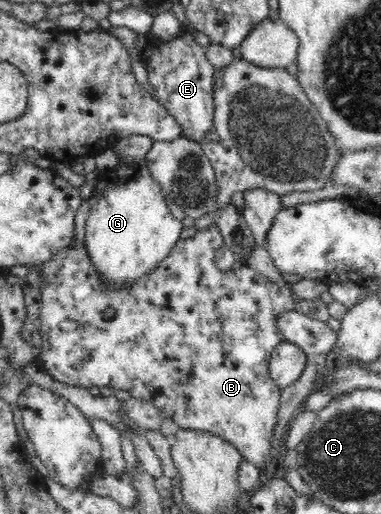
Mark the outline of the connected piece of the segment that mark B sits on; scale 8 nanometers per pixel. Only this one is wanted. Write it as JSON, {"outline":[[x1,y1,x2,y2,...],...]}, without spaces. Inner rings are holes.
{"outline":[[215,223,211,224,210,227,203,230,197,230,193,237,189,237,187,239,180,239,173,249,171,249,171,253,151,271,151,273,147,273,147,275,143,275,143,277,139,277,137,281,131,281,129,285,108,285,108,283,103,284,102,281,98,278,96,274,95,268,92,266,90,259,88,258,87,248,84,246,84,242,81,241,81,245,69,245,65,247,65,249,59,251,53,259,47,261,47,263,41,264,41,290,42,290,42,302,41,302,41,313,39,313,39,330,41,330,41,353,39,353,39,361,37,362,38,366,43,368,49,375,52,375,57,381,65,382,66,384,71,384,80,388,89,388,91,386,96,385,97,387,113,387,113,389,124,389,129,391,131,398,137,398,143,401,149,401,159,410,161,410,161,414,163,417,170,417,173,421,179,426,179,429,194,429,195,431,206,431,207,433,212,433,213,435,220,435,227,443,234,445,237,448,237,451,241,454,242,459,248,461,255,465,255,467,259,467,260,471,265,471,267,469,267,465,271,462,271,447,273,447,273,433,275,431,275,427,278,422,278,409,280,406,280,390,279,386,271,379,269,370,268,370,268,359,270,358,270,353,275,351,275,347,279,345,279,342,283,341,281,332,278,331,276,326,276,317,281,312,297,310,296,305,299,301,303,301,295,296,295,292,290,287,281,287,277,285,273,280,269,280,263,274,255,271,251,268,242,268,240,271,221,271,215,263,214,255,215,251,219,249,219,247,223,247,224,241,223,236,221,236,221,230,216,226]]}

